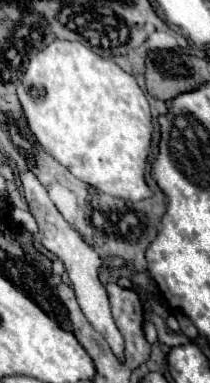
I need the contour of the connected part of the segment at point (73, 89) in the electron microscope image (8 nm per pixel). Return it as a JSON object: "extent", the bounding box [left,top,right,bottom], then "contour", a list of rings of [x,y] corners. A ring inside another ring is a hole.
{"extent":[17,40,153,202],"contour":[[[53,40],[29,60],[17,96],[29,130],[47,154],[85,184],[137,202],[151,196],[143,180],[153,132],[149,102],[135,78],[103,55],[81,42]]]}

